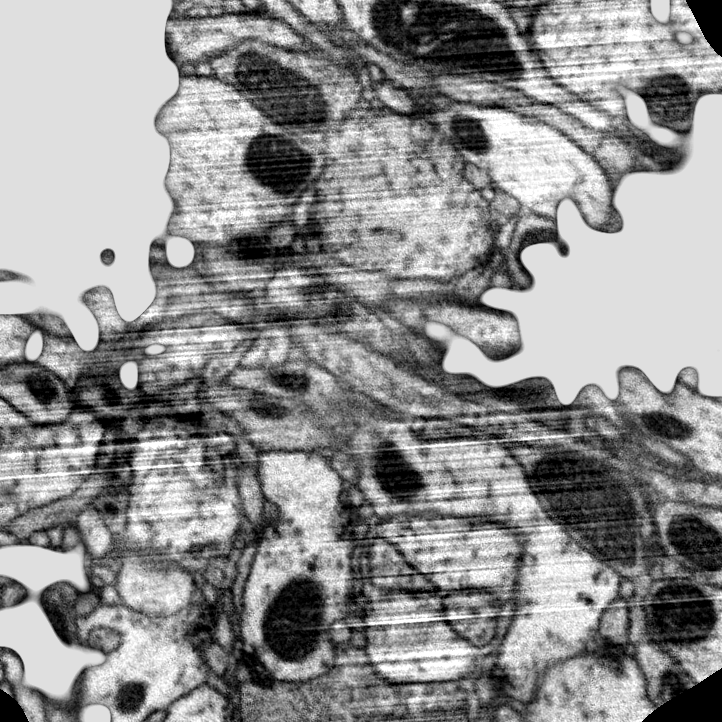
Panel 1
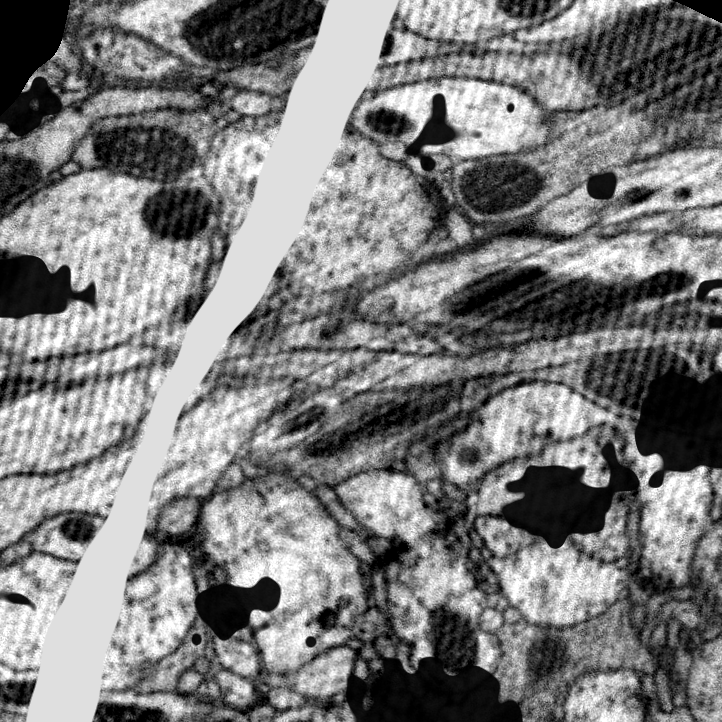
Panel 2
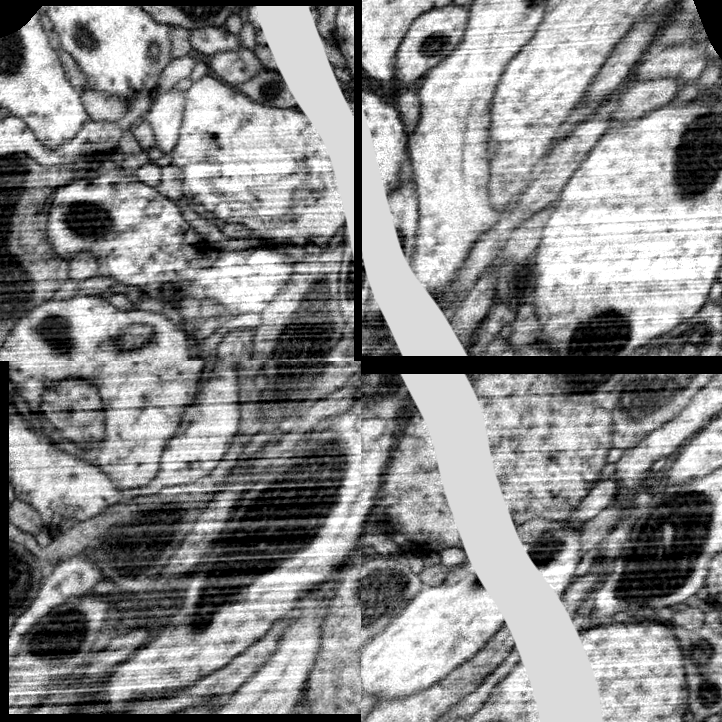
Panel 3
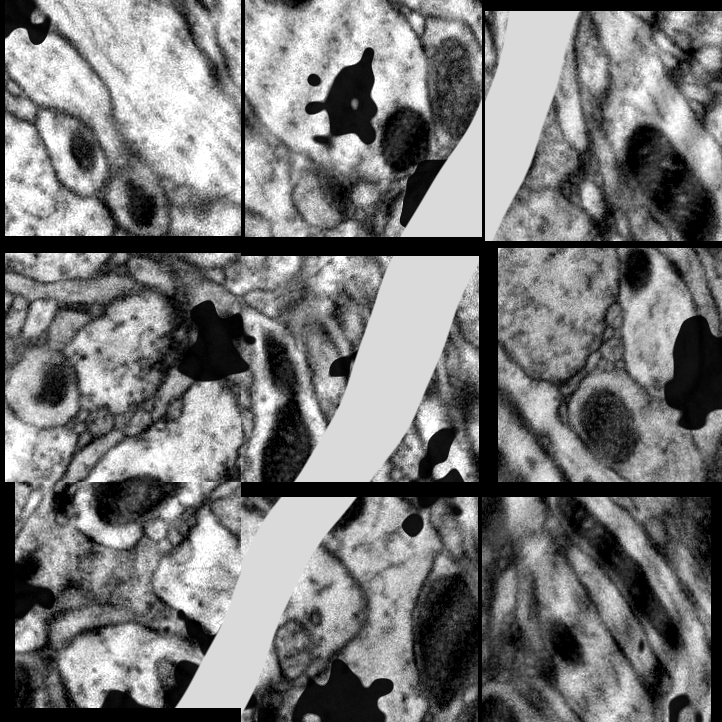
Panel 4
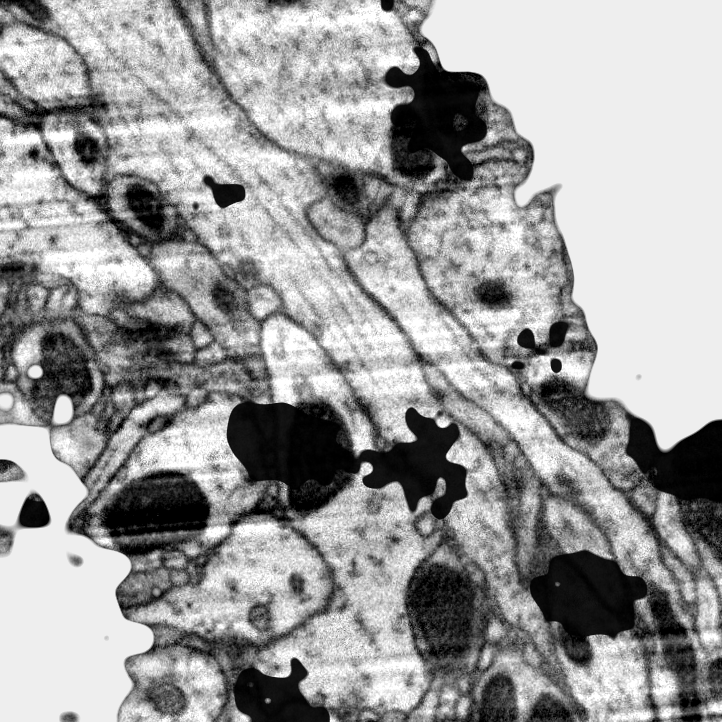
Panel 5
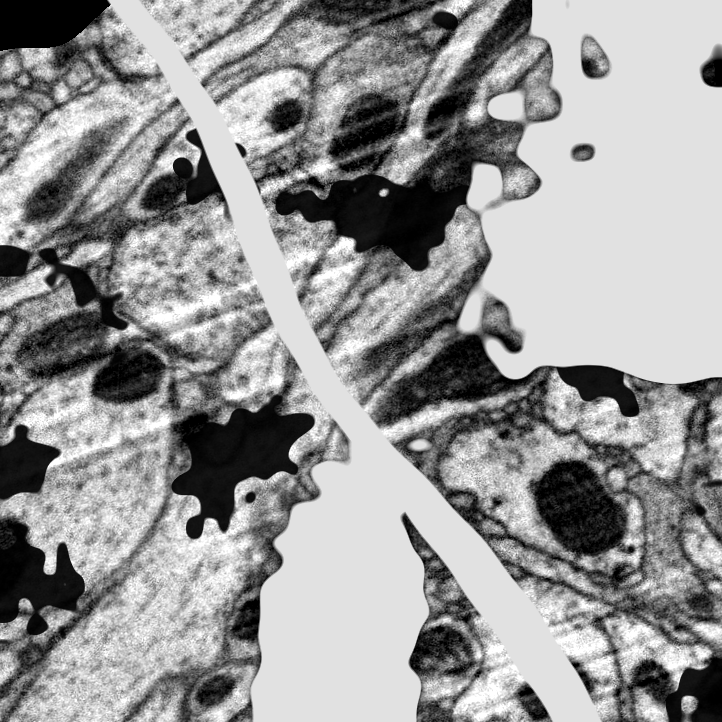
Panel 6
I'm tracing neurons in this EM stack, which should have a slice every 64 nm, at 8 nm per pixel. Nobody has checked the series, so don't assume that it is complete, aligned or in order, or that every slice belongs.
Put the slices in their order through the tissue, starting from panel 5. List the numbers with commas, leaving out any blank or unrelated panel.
5, 6, 4, 1, 2, 3

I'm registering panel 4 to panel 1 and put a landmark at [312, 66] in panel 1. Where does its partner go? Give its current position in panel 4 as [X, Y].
[549, 129]

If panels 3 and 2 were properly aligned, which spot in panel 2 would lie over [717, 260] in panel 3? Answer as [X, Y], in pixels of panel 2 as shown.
[52, 190]

